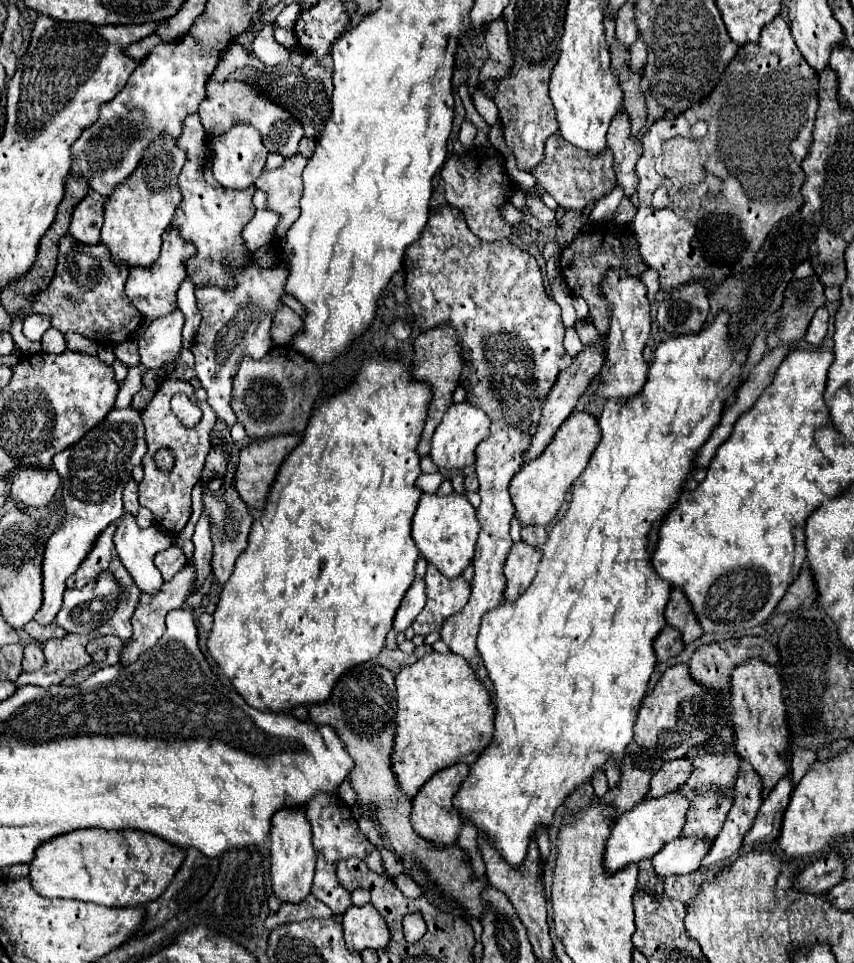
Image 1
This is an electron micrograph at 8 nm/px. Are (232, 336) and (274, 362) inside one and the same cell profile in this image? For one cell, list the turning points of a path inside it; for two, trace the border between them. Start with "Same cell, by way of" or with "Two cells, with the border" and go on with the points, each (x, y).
Two cells, with the border (231, 400), (233, 379), (238, 373), (240, 362), (246, 356), (256, 360), (264, 358), (264, 356), (268, 355), (273, 345)

